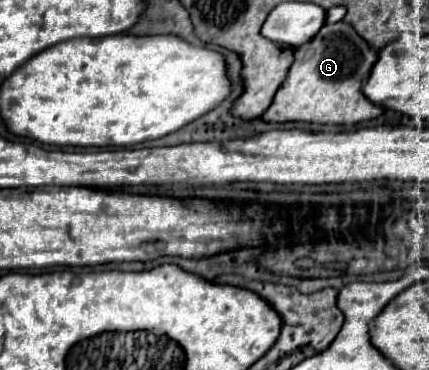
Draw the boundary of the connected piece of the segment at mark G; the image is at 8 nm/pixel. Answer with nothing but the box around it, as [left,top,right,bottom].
[262,22,384,124]

